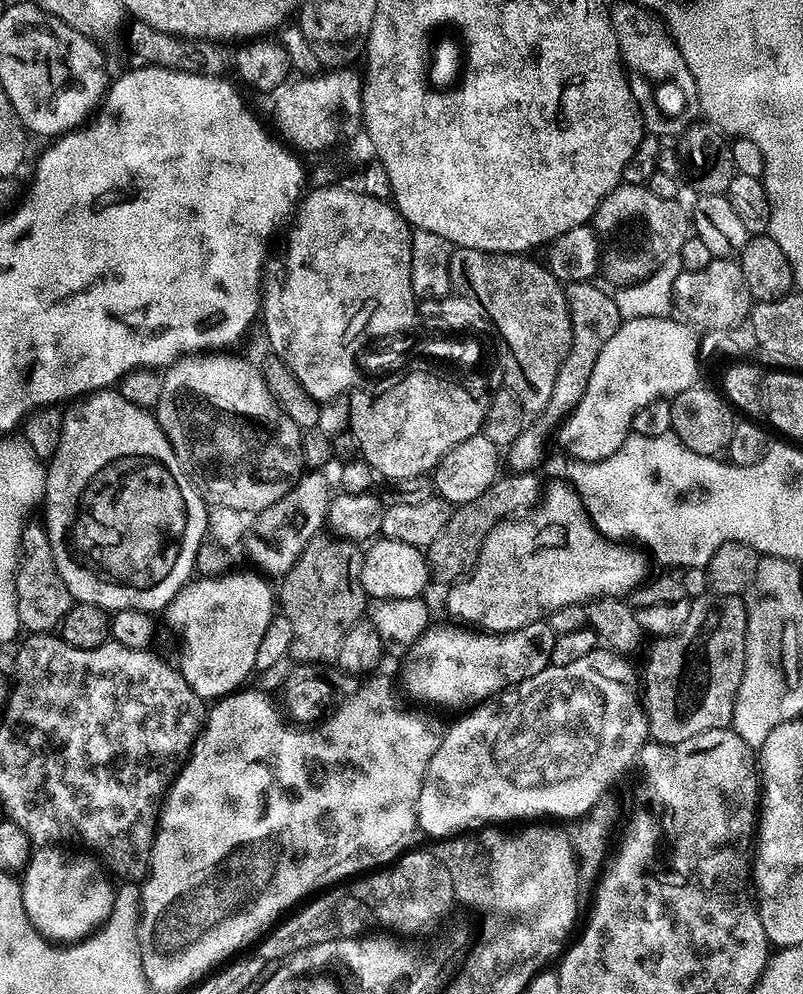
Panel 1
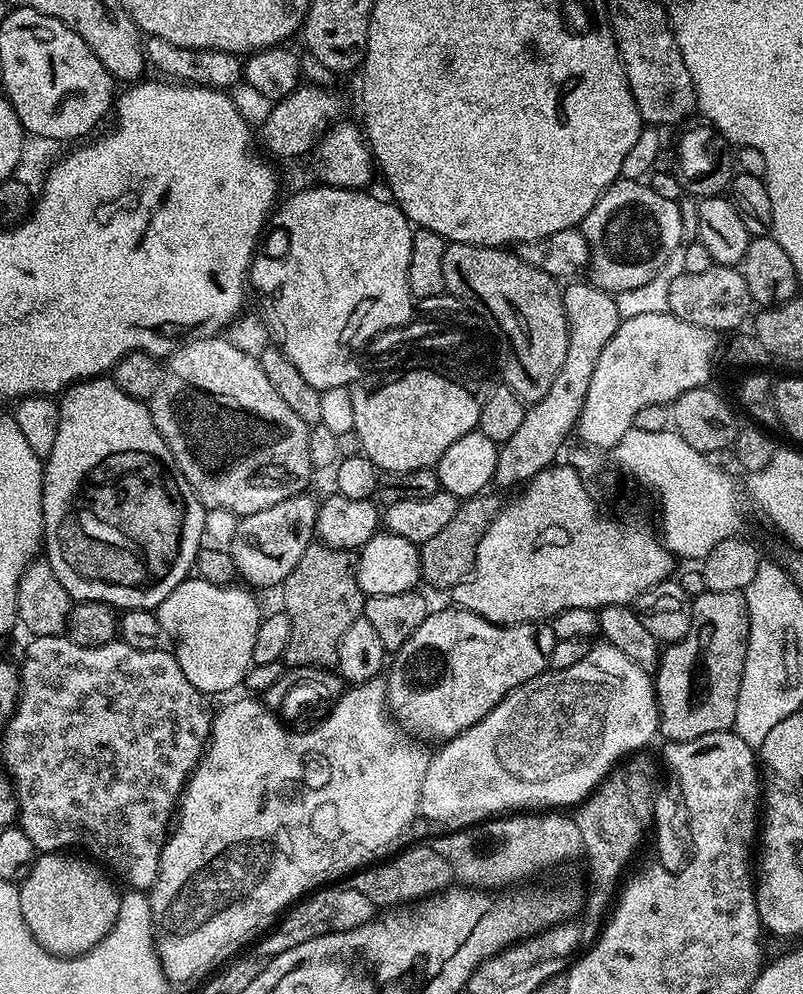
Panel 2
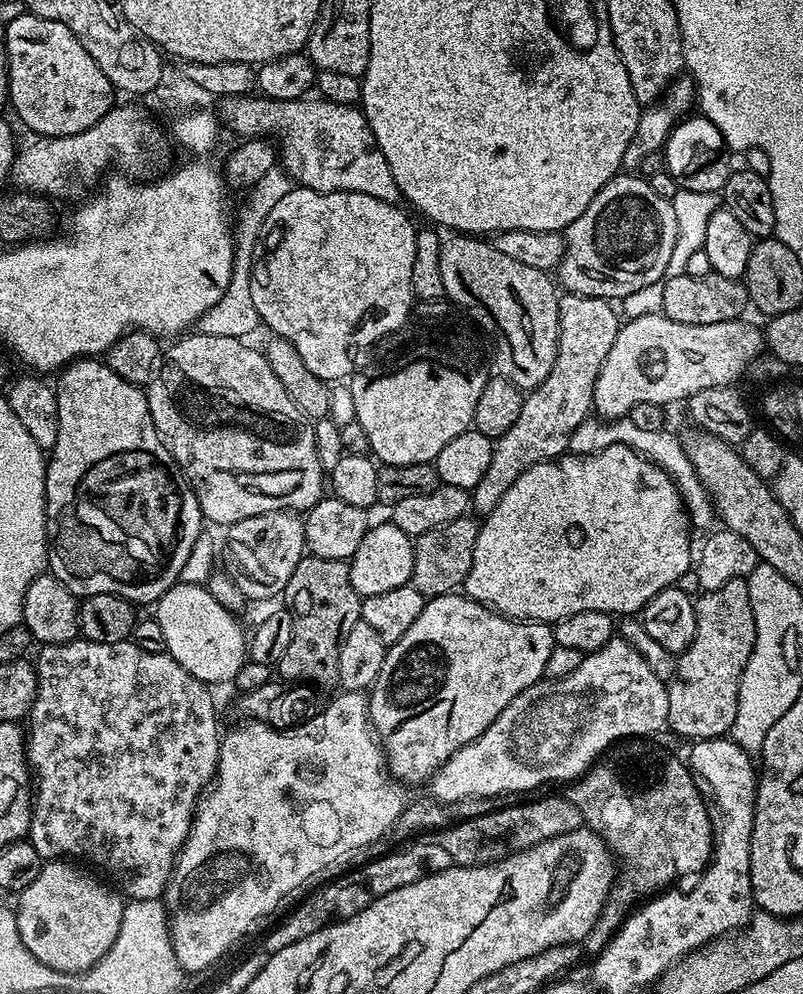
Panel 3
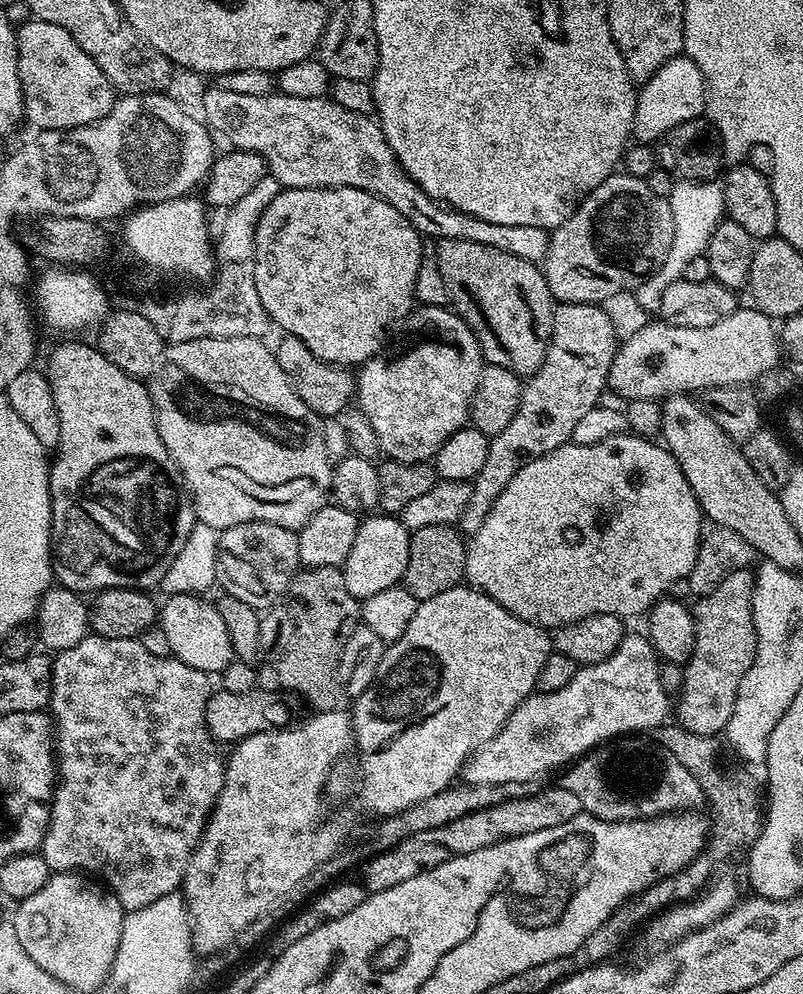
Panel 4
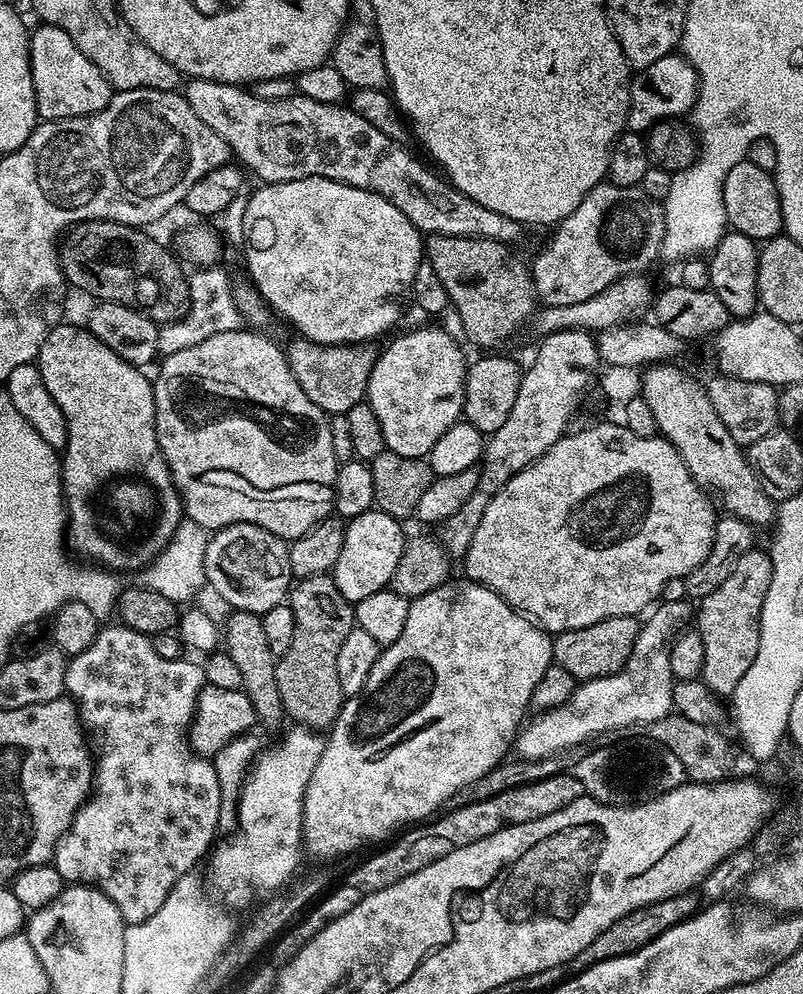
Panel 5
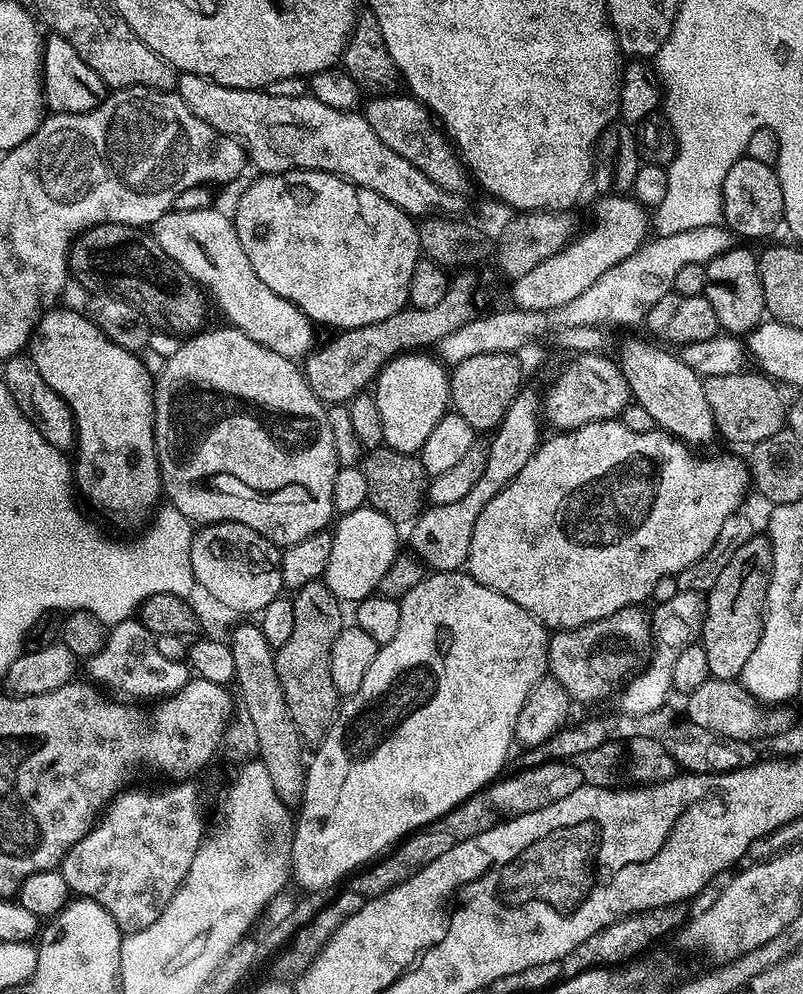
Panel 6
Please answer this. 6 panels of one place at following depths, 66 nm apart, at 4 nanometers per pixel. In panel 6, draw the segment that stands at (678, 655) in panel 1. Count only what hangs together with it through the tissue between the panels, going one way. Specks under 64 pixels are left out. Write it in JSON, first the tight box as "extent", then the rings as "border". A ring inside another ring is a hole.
{"extent":[699,534,778,681],"border":[[[757,534],[741,546],[730,558],[730,566],[722,570],[718,582],[706,594],[706,615],[700,631],[699,643],[706,650],[710,662],[709,677],[735,681],[742,674],[742,666],[750,662],[750,654],[758,647],[764,629],[764,610],[770,595],[768,587],[774,584],[778,567],[776,552],[767,535]]]}

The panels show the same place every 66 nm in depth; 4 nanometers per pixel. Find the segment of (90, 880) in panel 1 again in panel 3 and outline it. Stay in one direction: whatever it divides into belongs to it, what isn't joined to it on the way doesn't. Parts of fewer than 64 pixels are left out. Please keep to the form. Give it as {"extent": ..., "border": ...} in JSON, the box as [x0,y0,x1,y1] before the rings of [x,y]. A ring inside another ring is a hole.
{"extent":[14,858,125,972],"border":[[[64,858],[47,861],[41,867],[38,878],[34,878],[34,882],[19,893],[20,905],[14,908],[20,941],[26,950],[30,950],[38,962],[59,972],[84,972],[87,968],[93,968],[107,954],[110,946],[114,946],[114,938],[118,938],[118,930],[122,926],[125,897],[103,879],[95,880],[91,871],[83,872],[80,868],[83,867]]]}

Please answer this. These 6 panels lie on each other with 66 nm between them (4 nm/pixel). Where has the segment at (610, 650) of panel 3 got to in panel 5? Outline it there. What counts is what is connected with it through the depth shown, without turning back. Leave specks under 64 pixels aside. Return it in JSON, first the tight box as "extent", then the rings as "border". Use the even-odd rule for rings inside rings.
{"extent":[514,599,689,762],"border":[[[687,599],[657,603],[647,613],[648,621],[640,624],[628,661],[620,671],[577,683],[565,704],[533,715],[533,720],[529,719],[514,737],[515,755],[529,762],[544,760],[547,756],[563,753],[563,748],[572,748],[575,744],[587,745],[591,736],[616,732],[619,728],[632,728],[635,724],[651,726],[669,715],[673,711],[674,677],[668,661],[668,646],[677,631],[685,627],[684,619],[687,616],[689,619],[688,603]]]}

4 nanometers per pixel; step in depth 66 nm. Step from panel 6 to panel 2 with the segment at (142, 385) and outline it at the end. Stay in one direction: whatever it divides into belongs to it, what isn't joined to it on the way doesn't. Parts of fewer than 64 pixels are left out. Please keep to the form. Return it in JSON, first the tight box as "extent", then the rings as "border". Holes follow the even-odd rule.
{"extent":[42,378,204,610],"border":[[[89,378],[81,380],[64,389],[58,400],[60,421],[58,422],[58,438],[54,438],[54,450],[43,461],[44,489],[42,490],[42,514],[44,515],[44,538],[42,552],[46,563],[54,570],[54,574],[62,582],[73,601],[93,600],[103,604],[111,604],[117,610],[129,608],[151,608],[155,610],[159,604],[183,580],[189,579],[193,571],[196,555],[200,552],[204,536],[204,503],[196,497],[195,490],[186,482],[186,478],[178,470],[175,458],[170,454],[162,434],[152,421],[147,403],[124,392],[112,378]]]}

